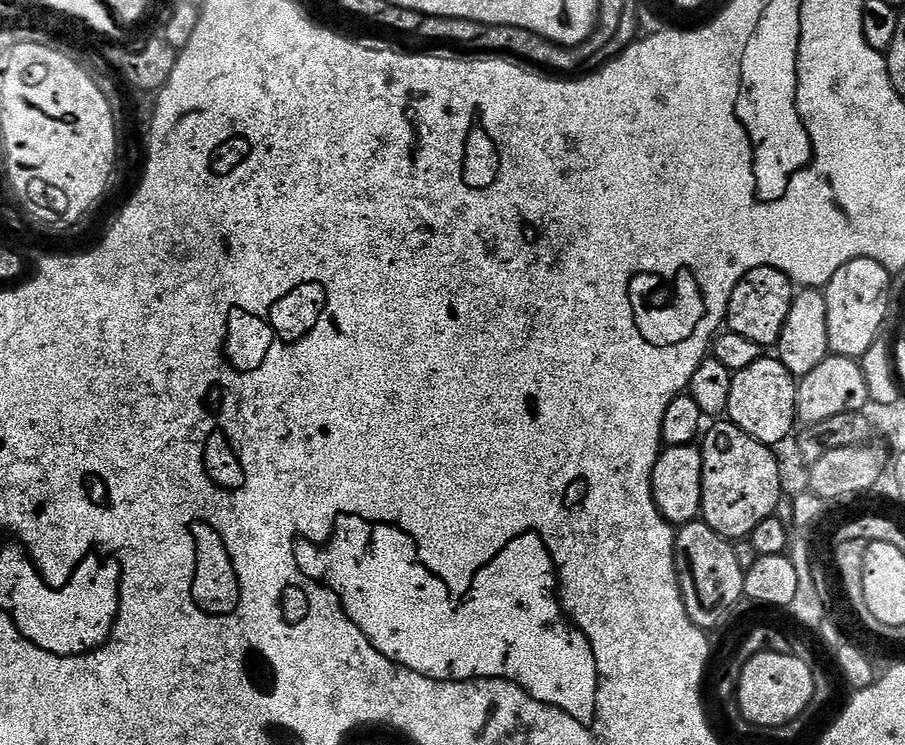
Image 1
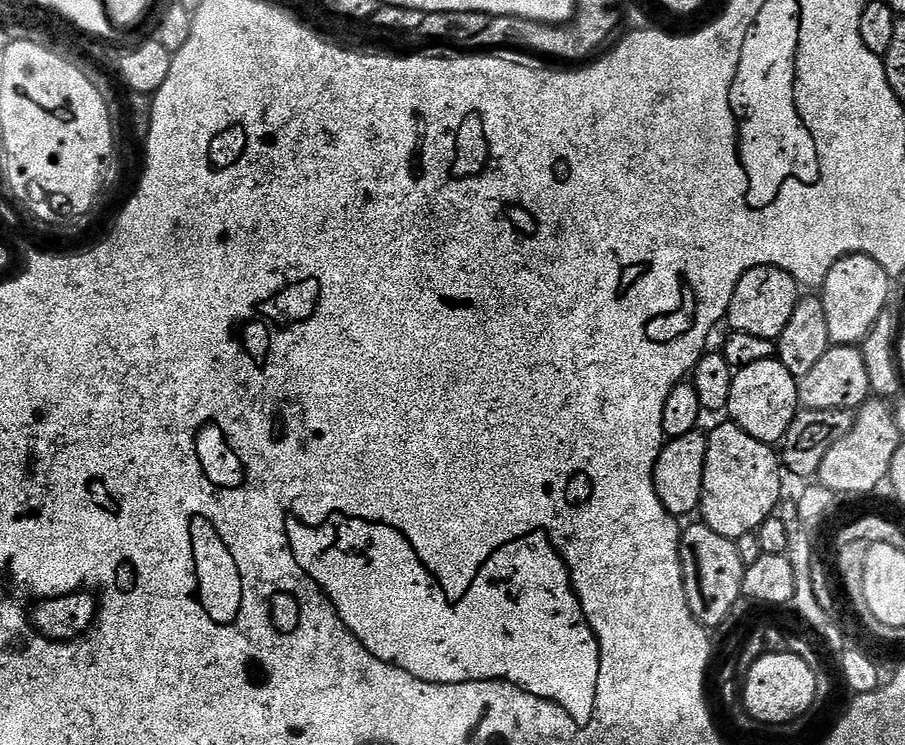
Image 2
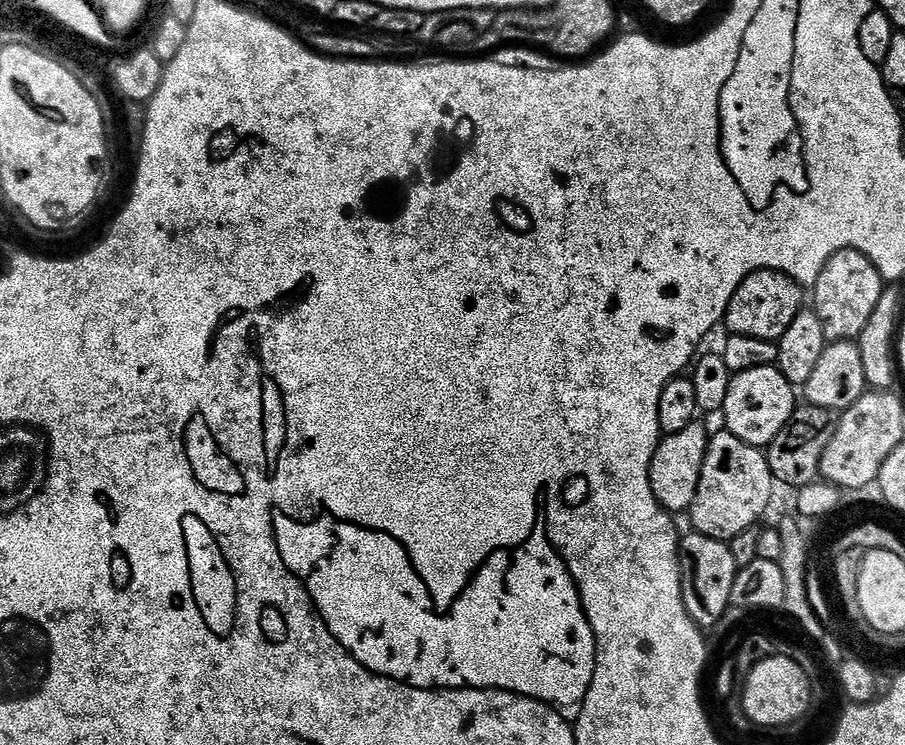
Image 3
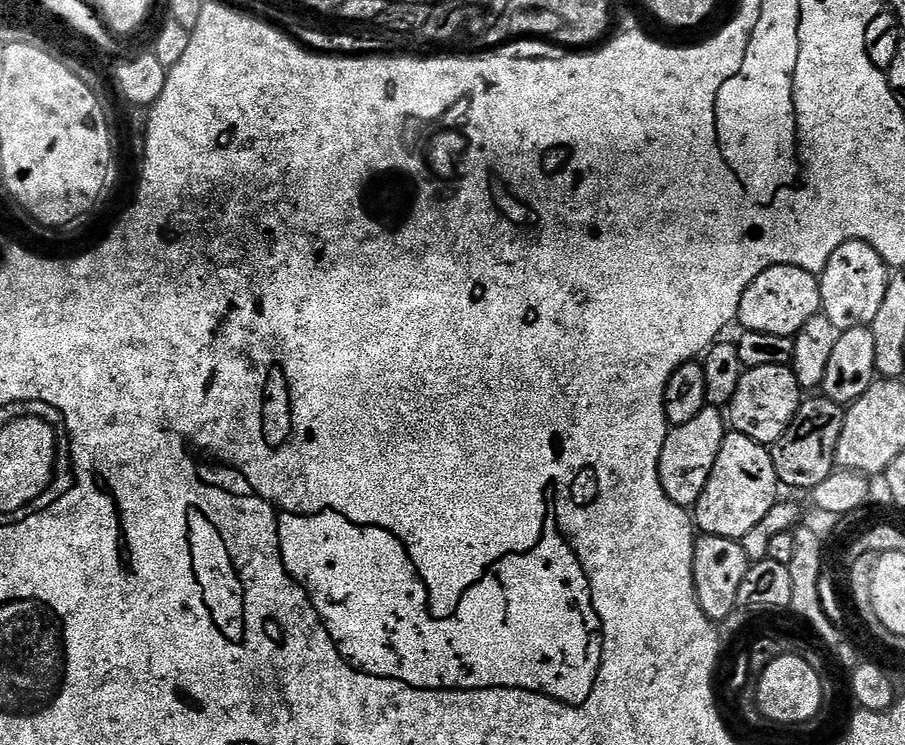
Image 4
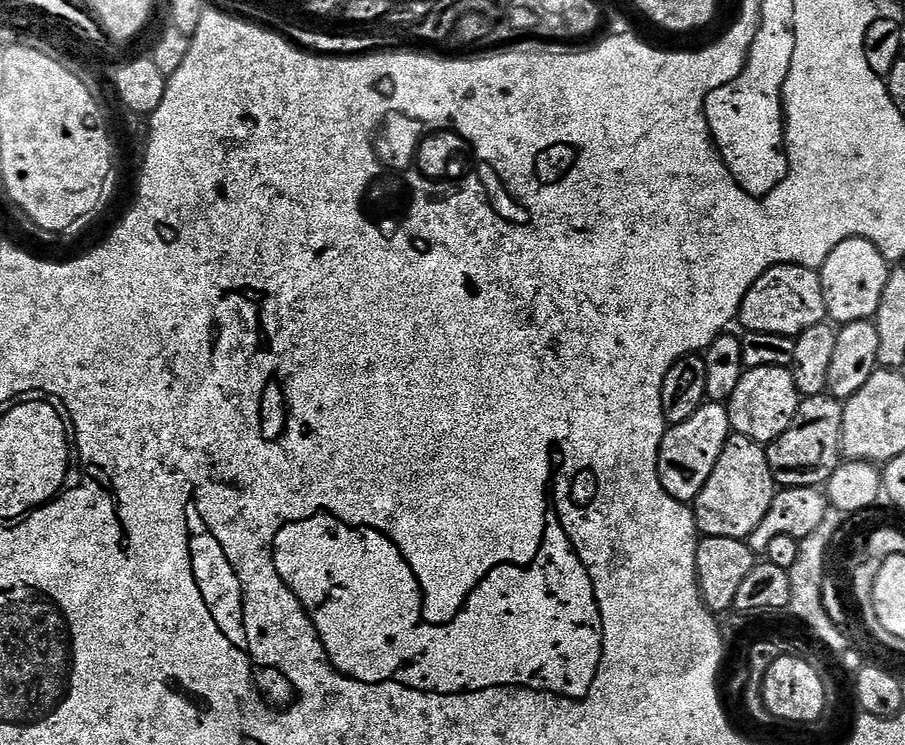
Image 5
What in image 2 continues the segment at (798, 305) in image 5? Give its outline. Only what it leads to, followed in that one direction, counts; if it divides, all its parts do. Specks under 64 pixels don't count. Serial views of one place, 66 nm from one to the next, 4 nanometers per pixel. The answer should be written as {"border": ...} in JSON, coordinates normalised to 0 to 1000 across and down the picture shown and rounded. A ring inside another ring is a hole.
{"border":[[[838,357],[820,368],[811,389],[811,400],[807,400],[803,439],[810,446],[833,448],[836,454],[859,458],[864,443],[869,443],[869,432],[873,432],[874,424],[877,423],[877,411],[882,411],[885,400],[885,383],[881,381],[873,368],[869,368],[869,362],[855,357]]]}

